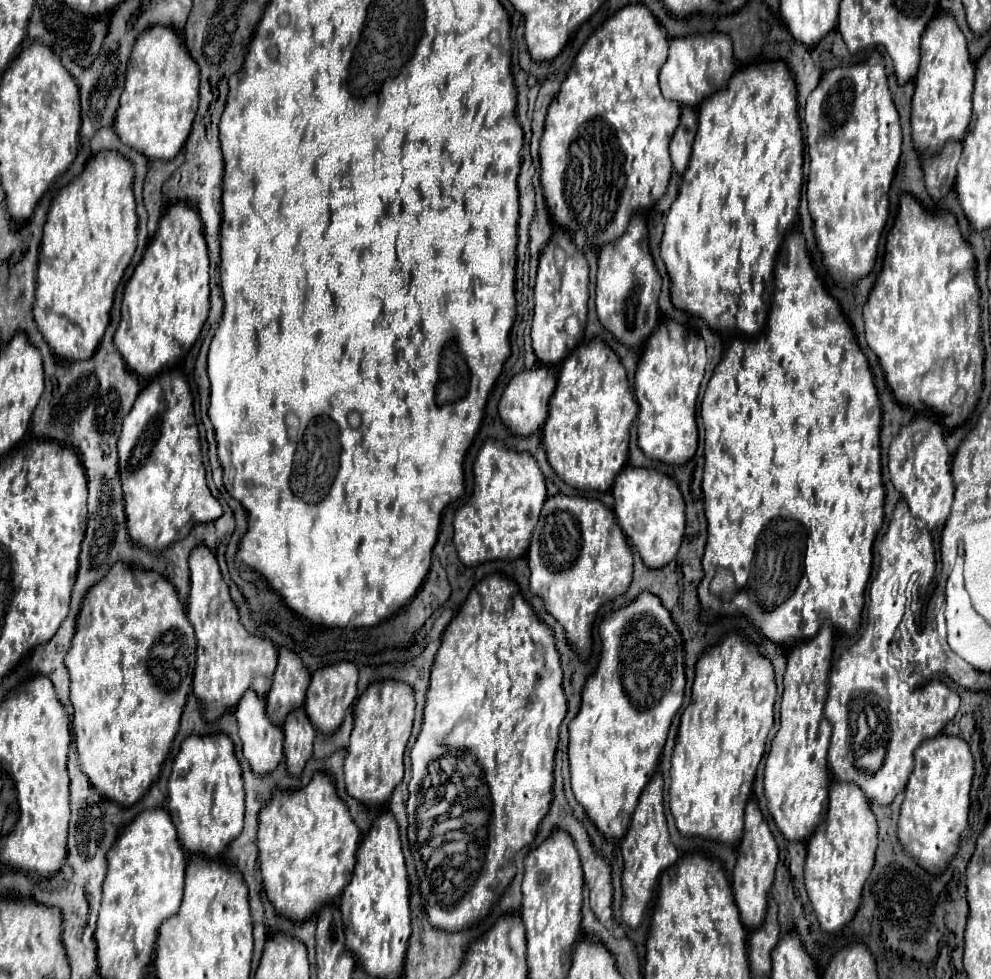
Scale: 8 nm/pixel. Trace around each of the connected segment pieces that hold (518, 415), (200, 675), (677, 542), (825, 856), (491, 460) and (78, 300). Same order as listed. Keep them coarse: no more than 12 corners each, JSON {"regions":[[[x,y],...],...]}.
{"regions":[[[553,365],[515,375],[499,417],[517,437],[547,419],[557,387]],[[215,553],[189,557],[193,693],[213,723],[265,697],[269,639],[241,623]],[[627,465],[615,479],[617,523],[653,569],[685,533],[677,483]],[[833,783],[811,835],[805,887],[823,931],[855,917],[877,821]],[[485,441],[455,513],[467,565],[525,555],[547,499],[529,453]],[[89,159],[47,213],[33,315],[85,361],[135,247],[133,165]]]}

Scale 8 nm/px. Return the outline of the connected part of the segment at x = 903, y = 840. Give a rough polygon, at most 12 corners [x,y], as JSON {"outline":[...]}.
{"outline":[[937,735],[915,751],[897,837],[943,873],[967,827],[973,755]]}

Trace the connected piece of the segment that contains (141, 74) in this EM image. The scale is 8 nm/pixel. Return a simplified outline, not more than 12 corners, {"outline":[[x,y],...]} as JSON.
{"outline":[[173,27],[143,31],[115,133],[173,159],[191,131],[199,69]]}

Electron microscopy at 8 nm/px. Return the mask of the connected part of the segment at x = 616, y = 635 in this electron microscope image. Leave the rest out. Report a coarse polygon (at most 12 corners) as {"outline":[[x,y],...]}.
{"outline":[[659,597],[607,615],[569,725],[577,803],[623,839],[683,705]]}

